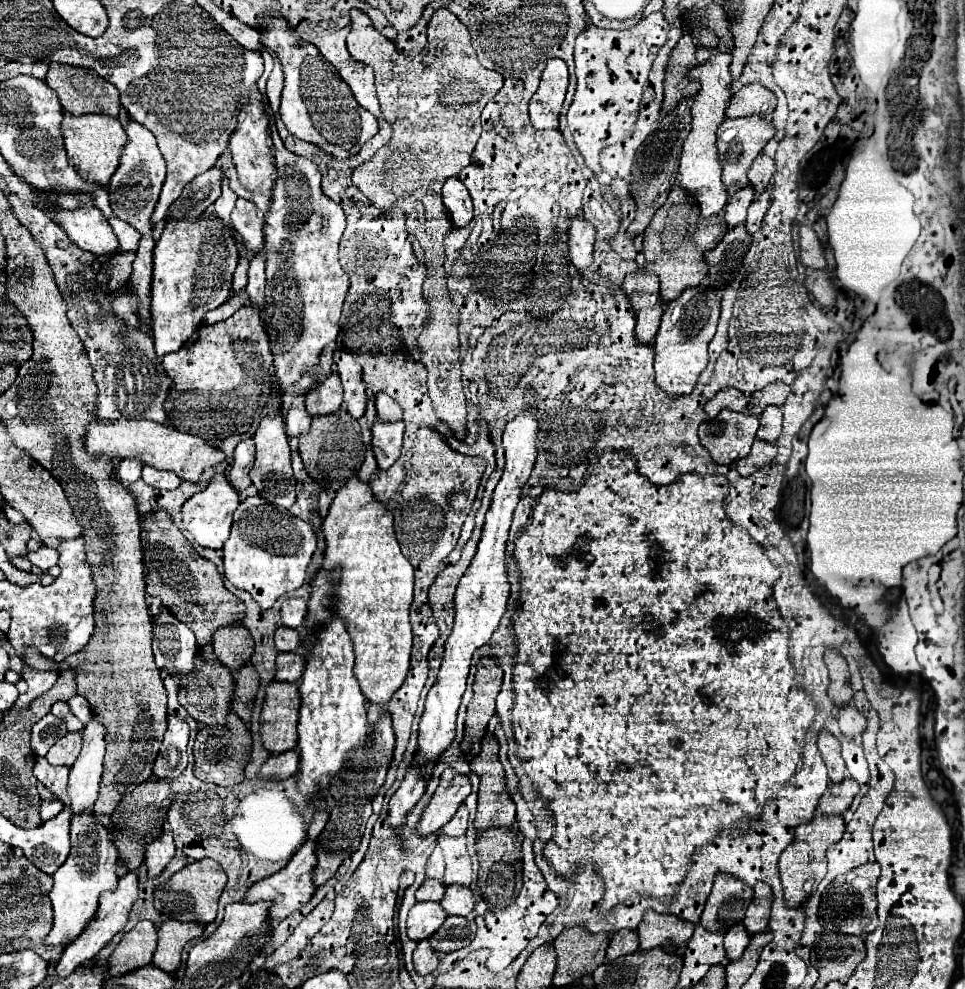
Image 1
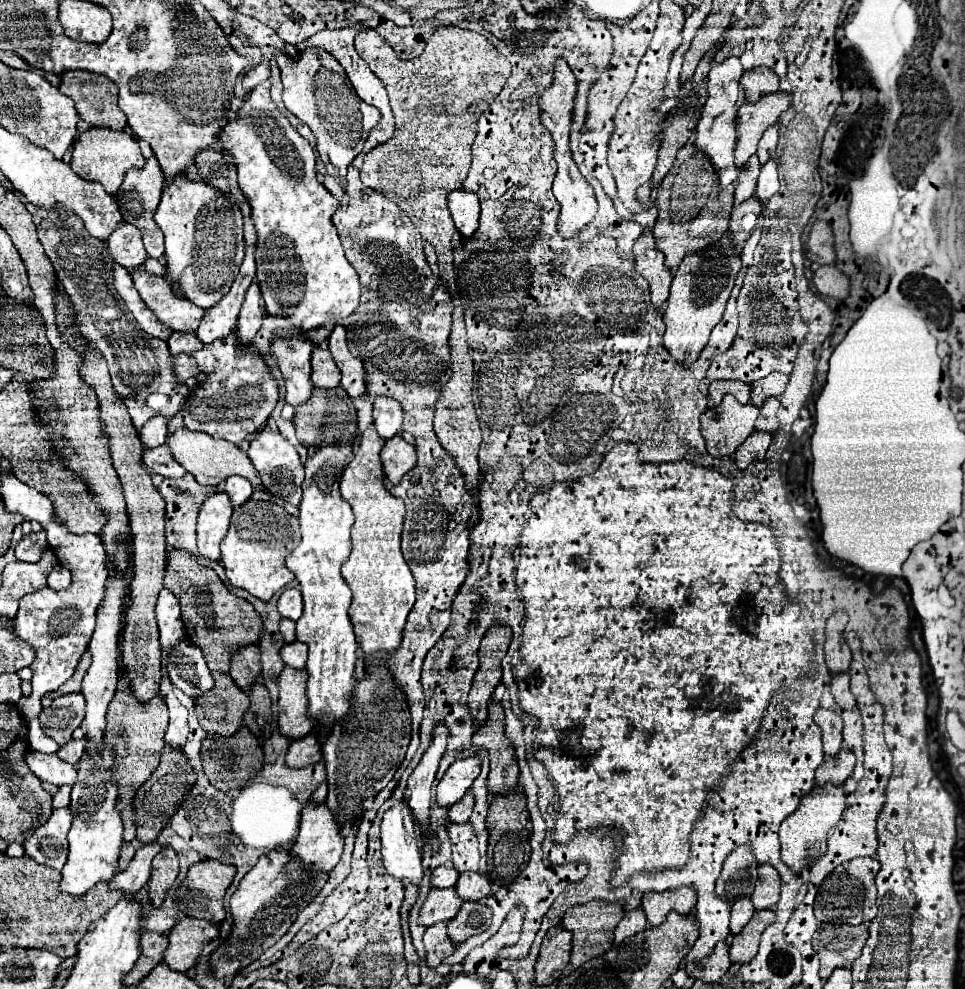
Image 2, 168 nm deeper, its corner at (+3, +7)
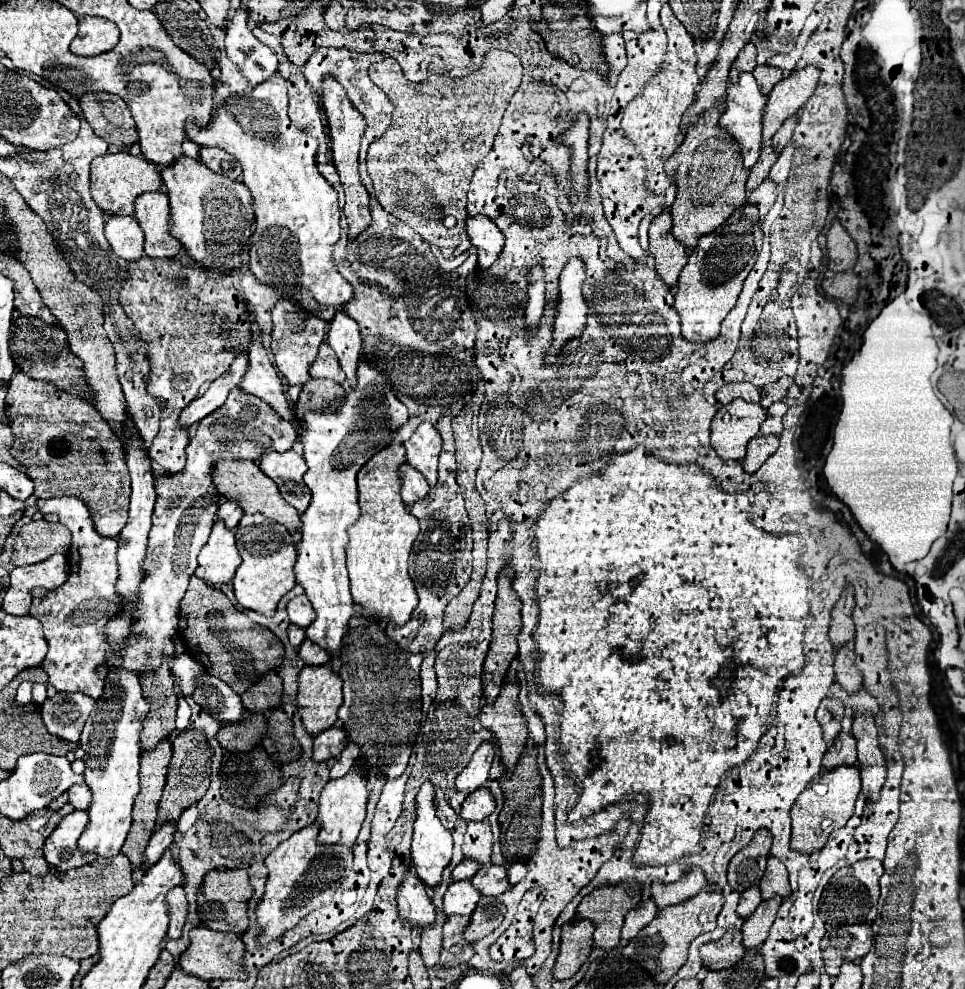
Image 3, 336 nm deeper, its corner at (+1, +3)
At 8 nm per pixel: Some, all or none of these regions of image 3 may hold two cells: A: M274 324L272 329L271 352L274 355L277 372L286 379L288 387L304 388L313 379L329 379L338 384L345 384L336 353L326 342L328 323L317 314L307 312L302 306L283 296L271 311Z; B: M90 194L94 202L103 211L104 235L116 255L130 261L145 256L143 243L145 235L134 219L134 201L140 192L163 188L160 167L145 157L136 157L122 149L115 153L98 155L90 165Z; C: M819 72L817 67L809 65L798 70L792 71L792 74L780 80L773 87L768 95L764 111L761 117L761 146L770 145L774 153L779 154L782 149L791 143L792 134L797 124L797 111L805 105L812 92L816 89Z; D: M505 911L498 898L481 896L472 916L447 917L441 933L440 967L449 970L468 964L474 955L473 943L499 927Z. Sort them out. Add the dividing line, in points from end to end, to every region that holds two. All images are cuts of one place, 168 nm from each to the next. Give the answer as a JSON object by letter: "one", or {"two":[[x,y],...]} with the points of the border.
{"A":{"two":[[325,341],[319,345],[317,354],[309,366],[308,371],[311,377]]},"B":{"two":[[103,212],[118,214],[132,216]]},"C":{"two":[[796,114],[792,114],[773,133],[770,137],[770,144]]},"D":{"two":[[469,916],[462,936],[472,944]]}}

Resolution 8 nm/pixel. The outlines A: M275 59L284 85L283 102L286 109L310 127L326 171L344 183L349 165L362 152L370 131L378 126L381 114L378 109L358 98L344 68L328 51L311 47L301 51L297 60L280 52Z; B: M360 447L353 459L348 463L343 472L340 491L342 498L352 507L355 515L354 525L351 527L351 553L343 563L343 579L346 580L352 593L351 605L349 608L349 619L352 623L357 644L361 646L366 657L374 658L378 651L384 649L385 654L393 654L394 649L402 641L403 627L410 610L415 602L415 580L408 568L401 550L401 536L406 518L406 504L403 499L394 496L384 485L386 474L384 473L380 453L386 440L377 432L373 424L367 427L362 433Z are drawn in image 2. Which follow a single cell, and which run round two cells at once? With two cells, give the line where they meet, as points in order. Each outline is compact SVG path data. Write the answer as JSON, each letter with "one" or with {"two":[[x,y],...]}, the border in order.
{"A":"one","B":"one"}

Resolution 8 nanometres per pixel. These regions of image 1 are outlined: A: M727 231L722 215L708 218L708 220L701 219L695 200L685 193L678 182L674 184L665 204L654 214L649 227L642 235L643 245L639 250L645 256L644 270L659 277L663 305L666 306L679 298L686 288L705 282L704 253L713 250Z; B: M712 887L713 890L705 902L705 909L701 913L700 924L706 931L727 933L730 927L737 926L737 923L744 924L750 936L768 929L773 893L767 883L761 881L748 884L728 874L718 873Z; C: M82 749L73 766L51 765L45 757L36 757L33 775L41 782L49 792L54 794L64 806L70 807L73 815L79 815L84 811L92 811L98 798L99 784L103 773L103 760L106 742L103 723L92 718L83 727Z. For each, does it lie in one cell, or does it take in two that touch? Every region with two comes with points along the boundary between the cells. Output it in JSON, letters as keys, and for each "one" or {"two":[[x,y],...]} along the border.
{"A":"one","B":{"two":[[753,884],[753,897],[746,907],[742,922]]},"C":{"two":[[70,767],[65,787],[70,806]]}}

